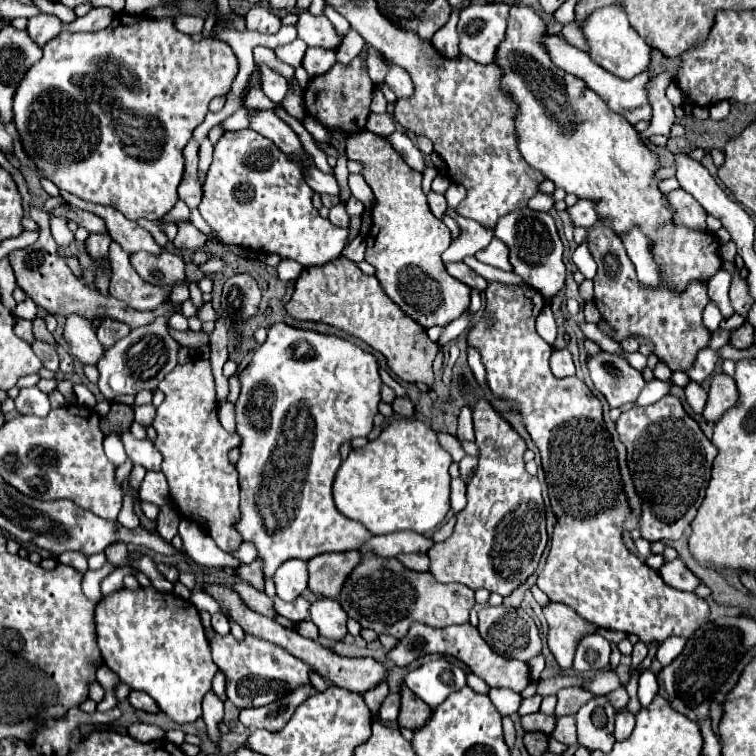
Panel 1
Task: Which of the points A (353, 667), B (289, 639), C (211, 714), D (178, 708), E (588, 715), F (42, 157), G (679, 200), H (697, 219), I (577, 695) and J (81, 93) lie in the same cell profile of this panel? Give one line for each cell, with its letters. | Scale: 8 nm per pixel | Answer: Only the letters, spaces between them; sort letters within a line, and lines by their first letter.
A B
C
D
E
F J
G H
I

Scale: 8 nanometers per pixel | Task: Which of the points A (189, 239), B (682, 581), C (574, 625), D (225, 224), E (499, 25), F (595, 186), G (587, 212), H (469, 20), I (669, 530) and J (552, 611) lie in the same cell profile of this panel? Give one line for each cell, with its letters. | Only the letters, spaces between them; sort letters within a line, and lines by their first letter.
A
B
C J
D
E H
F
G
I

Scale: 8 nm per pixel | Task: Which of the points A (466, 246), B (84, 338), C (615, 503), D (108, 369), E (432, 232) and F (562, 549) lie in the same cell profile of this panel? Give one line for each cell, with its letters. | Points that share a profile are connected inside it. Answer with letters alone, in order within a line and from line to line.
A
B
C F
D
E

